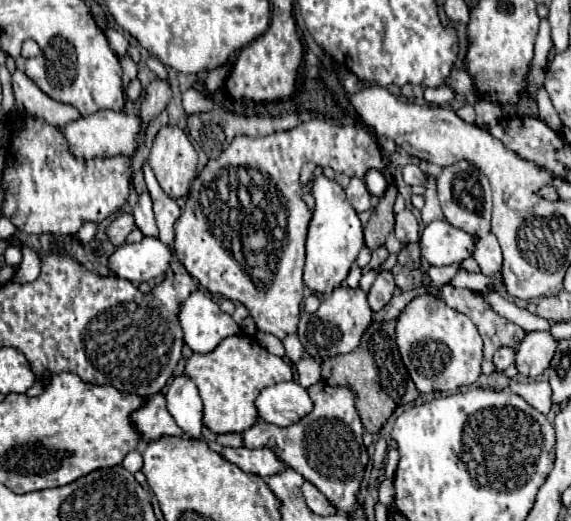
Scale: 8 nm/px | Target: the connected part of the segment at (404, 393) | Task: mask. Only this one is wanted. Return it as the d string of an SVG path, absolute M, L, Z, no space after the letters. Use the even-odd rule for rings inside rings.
M397 319L373 321L369 329L363 333L357 351L349 355L327 357L321 363L321 377L325 383L329 383L331 387L347 387L355 393L355 409L363 421L365 431L369 433L377 433L397 405L415 401L415 397L419 395L413 381L409 379L409 373L397 349L395 325L397 325ZM365 351L367 351L367 363L365 363ZM381 377L383 377L383 387L381 387Z

